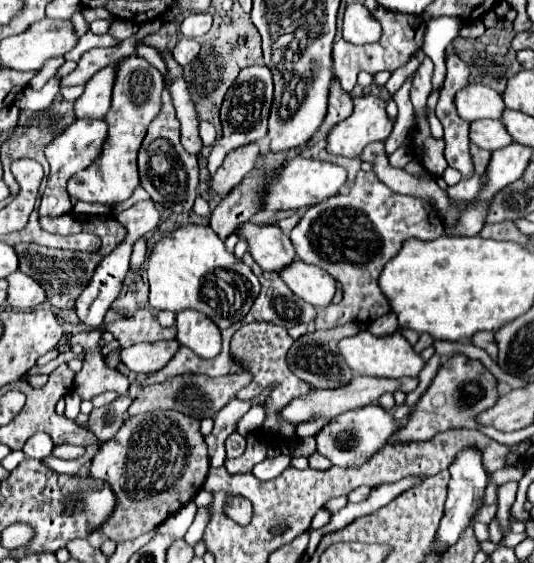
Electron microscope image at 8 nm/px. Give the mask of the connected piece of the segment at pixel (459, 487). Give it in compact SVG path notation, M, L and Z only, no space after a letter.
M475 446L461 450L457 454L457 458L453 460L453 464L449 466L449 472L451 472L451 480L449 480L449 494L447 494L447 502L445 502L445 516L443 516L439 530L437 530L437 544L439 546L443 546L443 544L451 546L453 542L457 542L461 532L467 526L471 526L471 516L481 506L483 490L487 486L487 472L485 472L483 462L481 462L481 452Z

